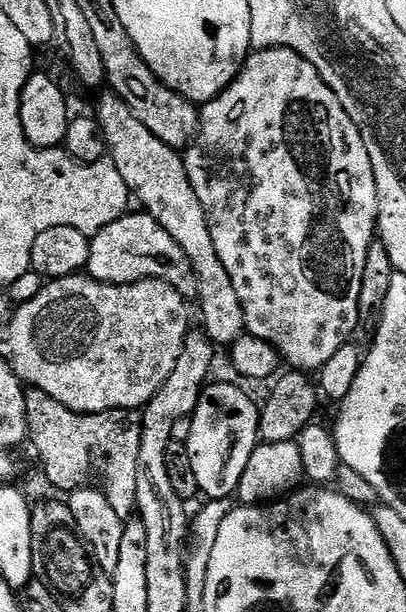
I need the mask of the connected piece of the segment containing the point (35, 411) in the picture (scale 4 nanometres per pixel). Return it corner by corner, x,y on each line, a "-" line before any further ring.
38,388
25,393
24,409
27,413
28,443
32,445
43,467
46,483
63,494
96,483
111,505
111,510
122,522
136,513
138,491
139,444
142,442
141,412
136,409
96,412
94,415
77,413
56,402

